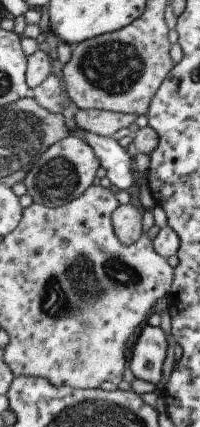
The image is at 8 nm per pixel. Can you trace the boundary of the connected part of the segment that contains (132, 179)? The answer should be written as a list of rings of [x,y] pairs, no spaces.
[[[77,128],[81,132],[77,132],[77,138],[81,138],[91,150],[93,150],[93,154],[97,156],[97,160],[99,160],[99,164],[105,170],[105,176],[107,180],[111,183],[111,186],[115,186],[119,190],[127,190],[127,188],[131,188],[131,184],[136,183],[137,174],[134,170],[133,158],[127,154],[126,149],[119,146],[116,140],[113,140],[111,137],[103,137],[99,136],[99,134],[93,134],[93,132],[87,132],[87,130],[81,130],[81,128]]]

